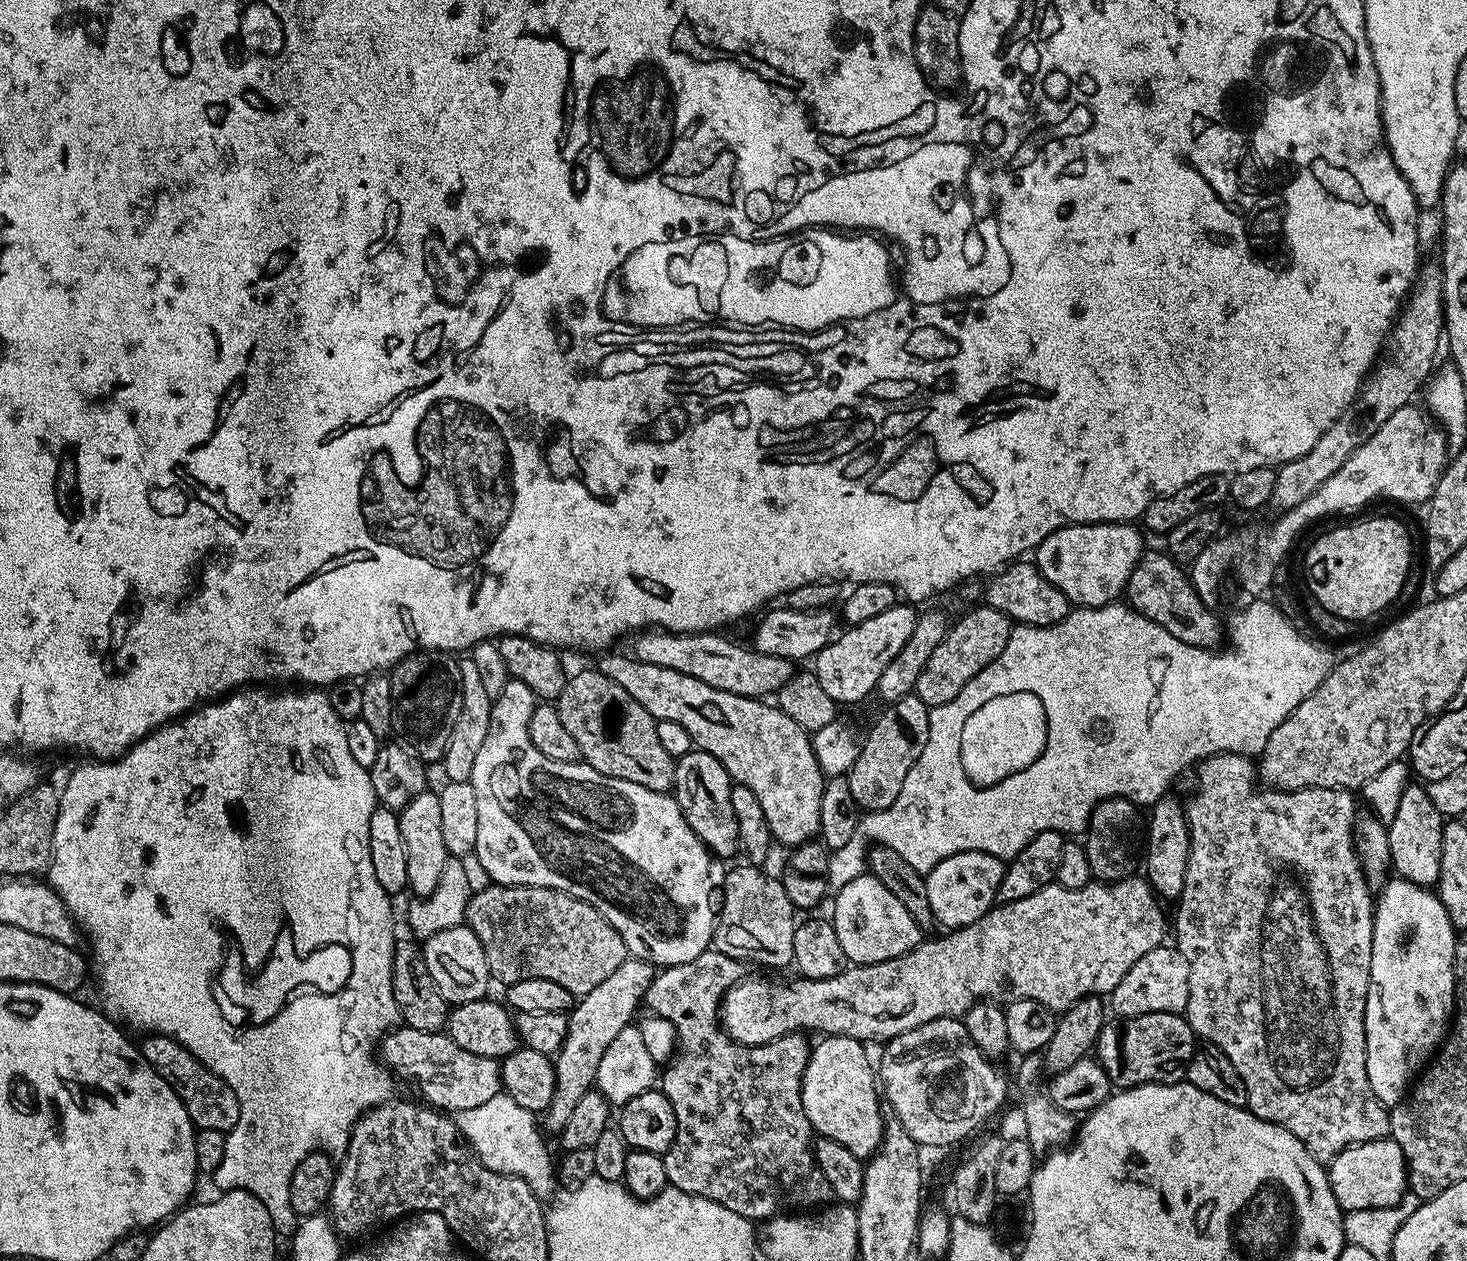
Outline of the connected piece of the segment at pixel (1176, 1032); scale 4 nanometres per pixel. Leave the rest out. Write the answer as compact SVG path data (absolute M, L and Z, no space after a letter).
M1151 1012L1113 1021L1105 1023L1098 1034L1094 1056L1117 1089L1136 1088L1139 1084L1178 1084L1187 1077L1198 1037L1183 1015Z

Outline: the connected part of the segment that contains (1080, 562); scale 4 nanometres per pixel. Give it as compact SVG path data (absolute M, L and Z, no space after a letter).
M1066 524L1059 528L1057 532L1051 532L1036 549L1034 549L1034 563L1039 568L1041 574L1045 576L1058 590L1062 590L1062 594L1066 594L1066 598L1073 605L1083 606L1086 608L1100 608L1103 604L1113 603L1114 596L1104 592L1104 588L1100 585L1100 572L1108 572L1108 576L1112 580L1127 581L1127 578L1133 570L1136 569L1138 559L1138 551L1132 544L1120 544L1116 548L1116 556L1103 556L1096 549L1096 532L1098 532L1095 524Z

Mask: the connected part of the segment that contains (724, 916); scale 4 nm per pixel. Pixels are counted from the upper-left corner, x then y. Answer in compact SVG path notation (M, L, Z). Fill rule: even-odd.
M748 866L752 868L736 868L727 873L724 878L722 899L718 904L718 919L716 921L716 935L714 948L717 952L725 952L728 956L751 962L757 960L768 968L784 968L793 963L794 934L798 923L797 909L793 908L790 898L786 898L786 890L780 885L775 875L767 876L763 867Z

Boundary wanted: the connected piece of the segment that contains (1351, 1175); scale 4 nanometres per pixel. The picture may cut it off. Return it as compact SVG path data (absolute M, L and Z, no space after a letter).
M1390 1138L1371 1140L1365 1144L1355 1144L1346 1150L1342 1150L1330 1161L1326 1171L1330 1182L1330 1190L1334 1190L1334 1198L1344 1212L1394 1206L1403 1198L1405 1192L1409 1191L1408 1163L1402 1154L1402 1146L1398 1146L1398 1142L1394 1142Z

